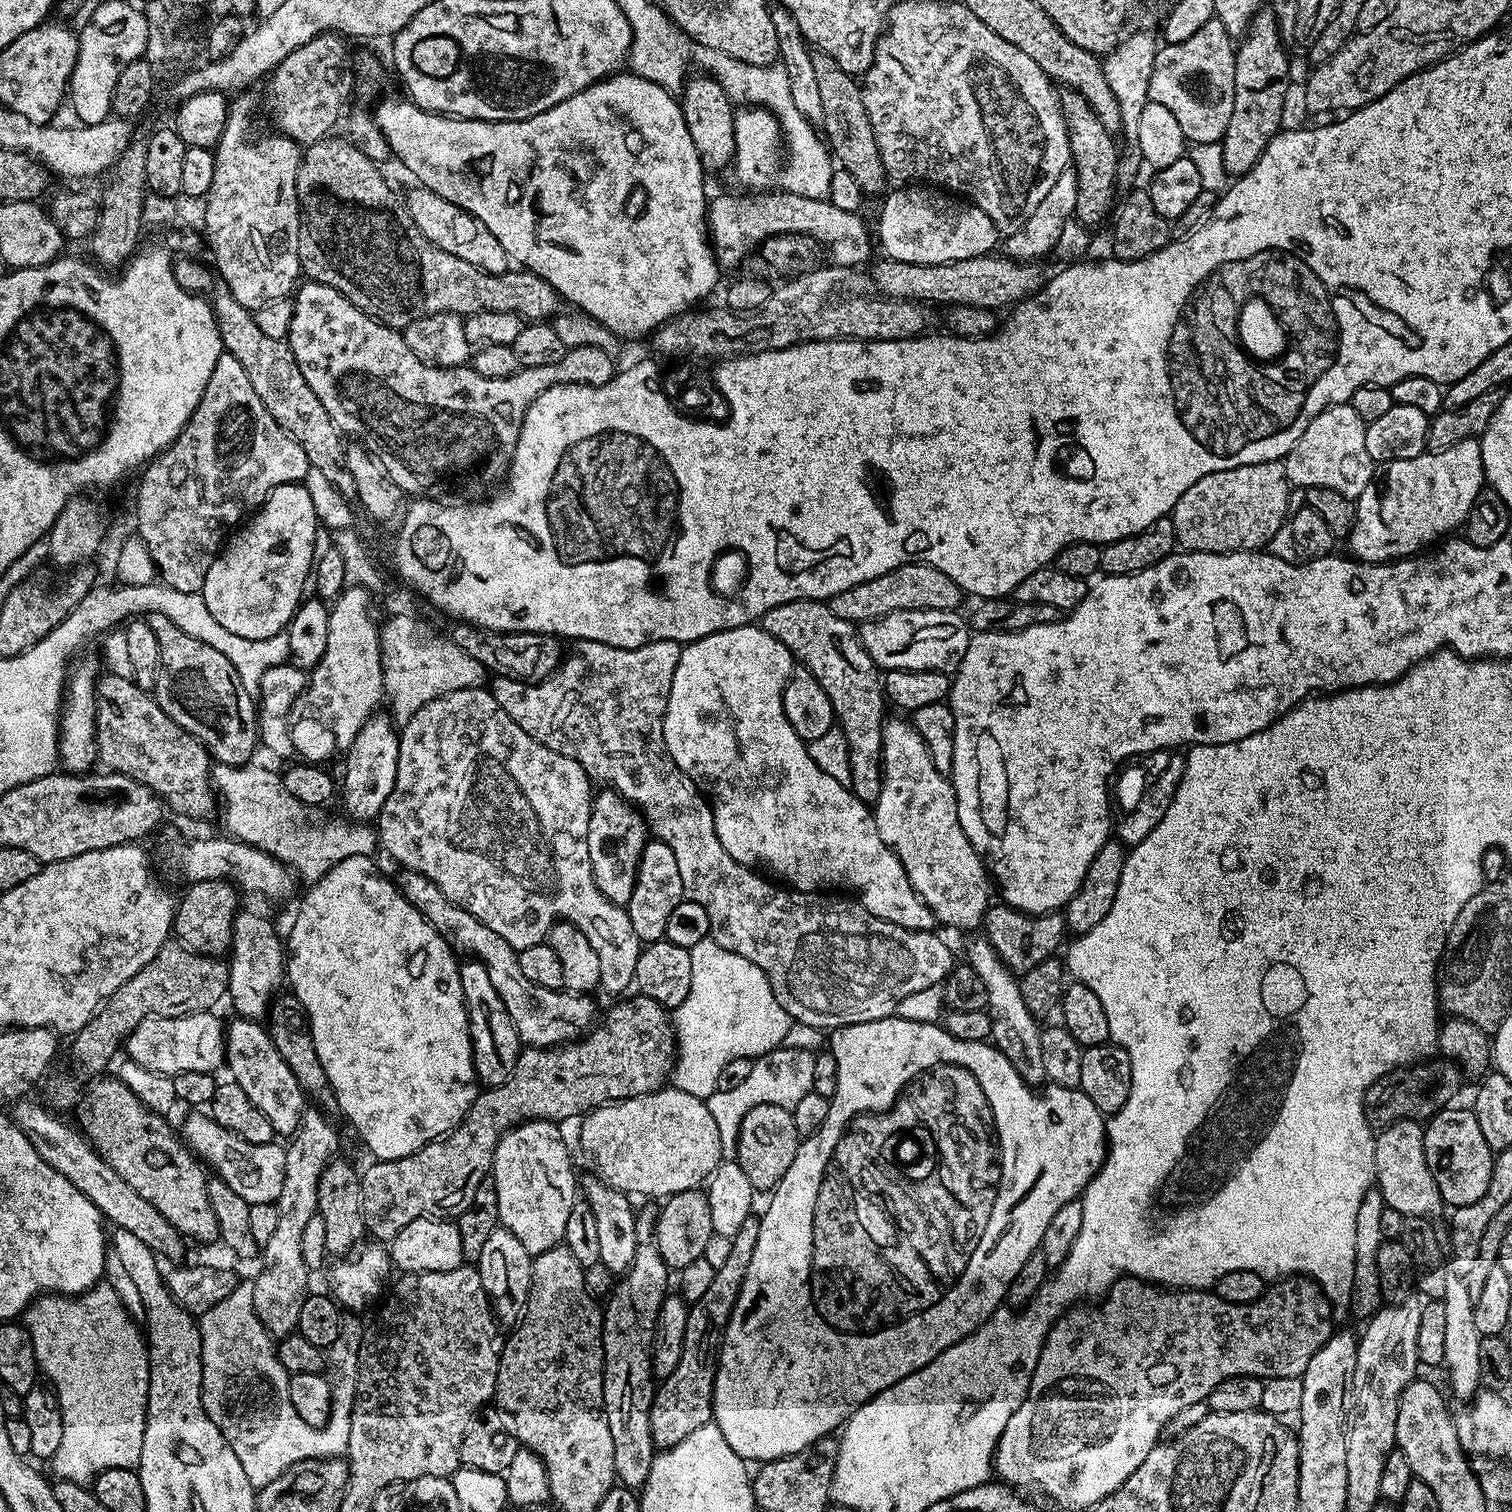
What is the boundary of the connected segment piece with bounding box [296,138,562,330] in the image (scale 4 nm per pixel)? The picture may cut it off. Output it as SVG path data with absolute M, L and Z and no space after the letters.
M332 139L307 145L298 166L298 258L303 275L309 281L338 290L338 294L358 306L358 310L397 330L418 318L439 312L455 312L461 318L479 312L505 312L519 316L525 322L548 322L561 311L561 297L541 276L527 270L509 270L502 274L483 272L478 266L454 258L454 254L446 254L446 250L432 244L412 221L401 197L400 200L396 197L395 190L376 169L379 168L377 161L371 160L351 139Z

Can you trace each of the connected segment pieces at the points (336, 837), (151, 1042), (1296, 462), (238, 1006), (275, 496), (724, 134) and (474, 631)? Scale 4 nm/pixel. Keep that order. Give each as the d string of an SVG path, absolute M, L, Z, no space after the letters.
M249 762L245 765L217 764L212 767L212 783L226 808L224 816L226 820L225 831L233 839L240 840L244 844L252 845L270 854L276 860L280 860L285 867L291 868L306 886L311 886L320 881L334 865L346 858L372 856L379 847L379 833L377 829L366 822L348 821L334 824L314 824L307 819L307 807L298 802L286 788L281 775L257 762Z
M209 1010L185 1016L147 1016L142 1022L138 1022L138 1026L127 1038L127 1059L150 1072L168 1077L177 1076L190 1070L215 1073L216 1068L223 1069L226 1064L226 1024L223 1019L220 1021L215 1016L216 1014L215 1011Z
M1351 403L1325 408L1300 430L1298 442L1283 461L1289 481L1301 490L1323 486L1349 498L1362 495L1374 479L1374 461L1366 454L1365 427L1365 417L1359 416Z
M245 914L237 915L235 927L232 929L232 947L228 964L227 995L232 996L232 1008L237 1017L246 1020L264 1018L274 999L275 990L282 984L286 972L286 948L282 936L272 928L264 925L264 920L256 916L251 920Z
M300 482L283 484L275 488L264 499L254 519L256 524L248 528L252 537L242 541L237 546L236 552L226 553L225 551L213 560L202 595L206 602L206 610L210 610L210 614L214 614L214 619L226 630L230 630L230 634L238 634L238 638L261 640L287 629L288 623L292 621L292 616L296 612L296 607L300 605L305 595L304 583L307 580L309 583L310 573L314 568L312 555L316 552L318 521L310 494L305 485Z
M707 74L694 76L683 85L684 93L679 93L678 99L682 118L686 118L686 130L690 130L690 138L694 138L694 146L698 150L704 171L712 174L712 172L722 171L727 164L729 167L736 158L734 101L711 76Z
M467 622L457 625L457 628L450 632L451 640L475 661L484 664L493 677L505 676L511 680L539 682L547 680L560 667L561 641L555 635L543 632L489 632L486 628Z

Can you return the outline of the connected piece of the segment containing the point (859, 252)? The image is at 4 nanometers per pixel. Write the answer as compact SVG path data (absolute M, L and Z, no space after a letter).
M775 190L776 192L768 192L766 194L760 194L758 196L740 196L738 198L734 198L732 196L715 196L711 197L710 203L706 208L706 235L711 243L713 252L716 253L716 263L720 265L721 269L728 270L728 268L732 268L735 266L739 260L744 260L748 255L751 254L752 251L754 253L761 247L764 240L770 239L771 236L778 235L808 235L813 236L817 242L826 249L826 256L829 256L831 263L838 268L856 268L857 266L864 266L860 264L867 265L869 263L868 255L872 252L872 242L874 246L874 236L871 232L868 233L868 228L864 225L863 215L860 212L851 212L850 210L838 210L838 206L834 206L827 198L823 200L814 200L812 198L802 198L802 194L794 194L793 192L786 192L783 190Z

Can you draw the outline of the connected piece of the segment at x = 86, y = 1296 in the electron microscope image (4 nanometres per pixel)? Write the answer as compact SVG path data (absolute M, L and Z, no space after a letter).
M101 1282L93 1286L89 1292L81 1292L79 1296L61 1296L59 1294L45 1294L39 1296L28 1305L28 1311L23 1313L22 1323L28 1329L34 1342L34 1354L39 1371L49 1376L51 1387L56 1393L60 1409L62 1410L62 1442L58 1450L52 1456L50 1467L57 1473L59 1479L72 1480L76 1484L87 1485L95 1480L97 1474L102 1470L111 1468L136 1468L140 1462L140 1451L142 1450L142 1434L146 1430L146 1406L148 1405L148 1391L144 1389L144 1368L150 1368L148 1361L148 1345L143 1331L138 1329L137 1321L133 1320L122 1304L118 1295L111 1289L110 1285Z

